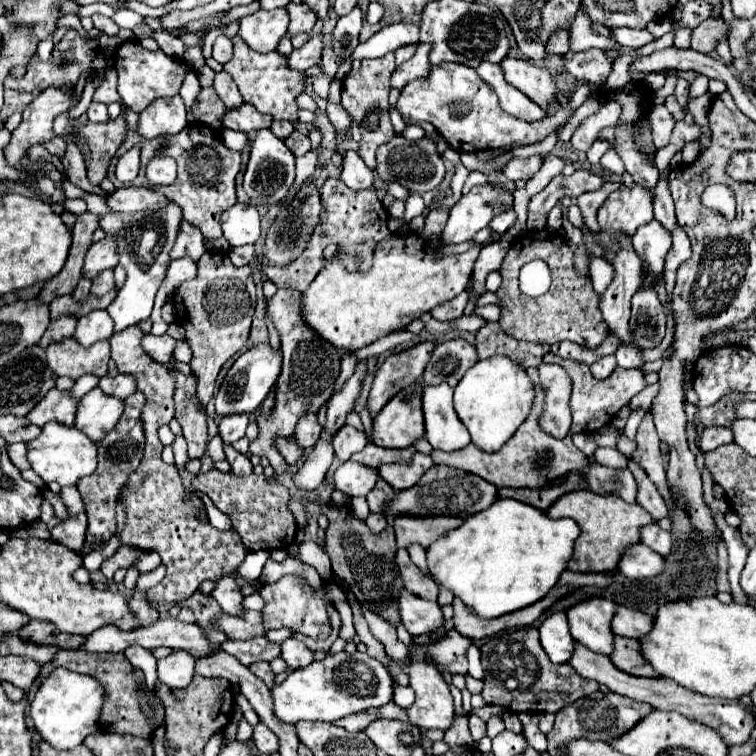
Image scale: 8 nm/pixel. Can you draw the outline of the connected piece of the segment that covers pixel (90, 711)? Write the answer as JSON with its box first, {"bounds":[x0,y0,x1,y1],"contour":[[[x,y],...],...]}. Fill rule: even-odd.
{"bounds":[30,668,104,750],"contour":[[[56,668],[50,676],[44,678],[34,700],[30,702],[30,718],[42,740],[46,740],[56,750],[70,750],[82,744],[88,734],[96,732],[102,698],[104,688],[100,682],[96,682],[96,678],[76,674],[66,668]]]}

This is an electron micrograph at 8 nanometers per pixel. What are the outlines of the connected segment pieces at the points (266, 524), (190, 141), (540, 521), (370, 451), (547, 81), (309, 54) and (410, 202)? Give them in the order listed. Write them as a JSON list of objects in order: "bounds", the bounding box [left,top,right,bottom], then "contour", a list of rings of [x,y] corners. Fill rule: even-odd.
[{"bounds":[192,468,290,550],"contour":[[[214,468],[210,472],[194,476],[192,484],[198,492],[208,494],[214,506],[232,520],[232,526],[240,534],[246,550],[286,548],[290,494],[278,480],[268,480],[266,476],[256,476],[256,474],[240,480],[238,476],[232,476],[232,472],[222,474]]]},{"bounds":[108,110,242,240],"contour":[[[126,110],[128,114],[128,136],[126,136],[126,144],[122,144],[116,152],[116,156],[112,158],[112,164],[108,168],[108,180],[120,188],[122,184],[116,180],[114,176],[114,168],[118,162],[118,156],[122,156],[124,152],[128,152],[132,146],[140,146],[140,174],[138,178],[132,182],[134,186],[150,186],[146,176],[144,176],[144,164],[148,162],[150,156],[174,156],[174,160],[178,162],[178,178],[170,188],[160,188],[160,186],[152,186],[152,190],[164,194],[166,198],[172,198],[180,208],[184,208],[184,212],[188,214],[188,222],[192,226],[196,226],[204,238],[210,240],[218,240],[222,238],[222,228],[220,228],[220,216],[224,210],[228,210],[230,206],[236,204],[236,174],[240,172],[240,162],[242,162],[242,154],[230,150],[222,136],[218,132],[214,132],[212,128],[208,128],[206,124],[194,122],[188,124],[188,128],[184,128],[178,134],[166,134],[166,136],[156,136],[152,140],[144,138],[138,132],[138,114],[132,110]]]},{"bounds":[428,498,578,618],"contour":[[[500,498],[484,512],[468,516],[460,528],[442,534],[428,548],[428,576],[438,586],[448,588],[456,598],[460,598],[464,606],[478,618],[498,618],[512,610],[530,606],[548,594],[572,556],[572,544],[578,532],[578,524],[574,524],[570,518],[550,520],[542,510],[534,506],[516,502],[512,498]]]},{"bounds":[350,444,416,468],"contour":[[[368,444],[362,452],[356,452],[350,460],[354,462],[360,462],[364,466],[370,466],[370,468],[378,468],[380,464],[390,464],[390,462],[408,462],[410,456],[414,454],[416,450],[410,446],[410,448],[402,448],[402,450],[390,450],[390,448],[380,448],[376,444]]]},{"bounds":[498,56,556,108],"contour":[[[506,56],[498,66],[502,68],[508,84],[518,88],[540,108],[550,106],[550,102],[556,96],[556,86],[554,86],[554,78],[546,68],[538,68],[528,60],[510,58],[510,56]]]},{"bounds":[288,32,324,70],"contour":[[[322,32],[310,36],[310,40],[302,48],[292,50],[292,54],[288,56],[288,64],[296,70],[308,70],[308,68],[318,66],[320,58],[322,58],[322,50],[324,50],[322,38],[324,38]]]},{"bounds":[406,194,426,222],"contour":[[[410,194],[408,196],[408,200],[406,200],[406,222],[410,220],[410,218],[414,218],[414,216],[418,216],[418,214],[422,214],[424,212],[424,208],[426,208],[426,204],[424,204],[424,198],[420,196],[420,194]]]}]

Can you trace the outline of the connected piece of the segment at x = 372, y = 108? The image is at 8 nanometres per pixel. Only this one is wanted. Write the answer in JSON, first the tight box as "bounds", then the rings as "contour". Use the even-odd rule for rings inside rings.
{"bounds":[342,52,396,170],"contour":[[[388,52],[384,58],[374,58],[374,60],[368,60],[368,58],[366,58],[366,60],[362,60],[360,70],[354,70],[354,72],[350,72],[350,74],[344,78],[344,86],[342,86],[342,106],[350,112],[350,116],[354,116],[358,124],[364,124],[364,122],[370,118],[370,130],[361,127],[362,137],[359,141],[360,151],[358,154],[371,170],[374,170],[377,165],[376,151],[378,150],[378,146],[384,144],[384,142],[388,142],[388,140],[392,140],[392,138],[396,136],[396,132],[394,132],[394,128],[392,128],[392,124],[390,124],[390,120],[388,120],[388,106],[390,106],[390,104],[388,104],[388,92],[390,92],[388,80],[390,80],[390,74],[394,72],[394,68],[396,68],[396,62],[394,62],[394,54],[392,54],[392,52]],[[367,140],[374,141],[374,147],[361,147],[361,141]]]}

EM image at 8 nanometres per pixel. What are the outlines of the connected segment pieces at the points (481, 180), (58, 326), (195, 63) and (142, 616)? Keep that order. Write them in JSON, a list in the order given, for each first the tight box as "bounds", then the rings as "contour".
[{"bounds":[462,172,488,194],"contour":[[[470,172],[468,180],[466,180],[464,188],[462,188],[462,194],[466,194],[468,190],[472,190],[474,186],[484,186],[484,184],[488,184],[488,178],[482,172]]]},{"bounds":[38,316,78,350],"contour":[[[62,316],[60,320],[52,322],[52,324],[48,326],[48,330],[44,332],[42,340],[38,342],[38,346],[40,346],[42,350],[46,350],[50,344],[60,342],[60,340],[64,340],[64,338],[72,336],[72,334],[74,334],[74,330],[76,330],[76,322],[78,322],[78,320],[76,320],[76,318],[72,318],[72,316]]]},{"bounds":[183,46,205,71],"contour":[[[201,46],[187,48],[183,55],[183,59],[195,71],[199,70],[202,66],[205,65],[205,59],[202,54]]]},{"bounds":[128,592,158,626],"contour":[[[134,592],[128,606],[132,608],[132,616],[138,620],[140,626],[154,624],[158,620],[158,612],[152,608],[152,604],[144,600],[144,592]]]}]

